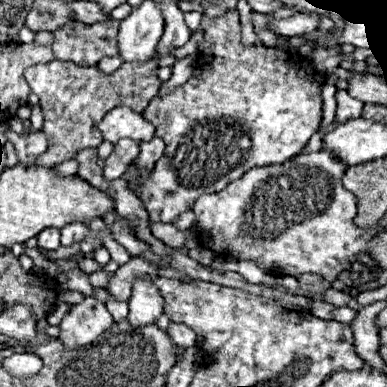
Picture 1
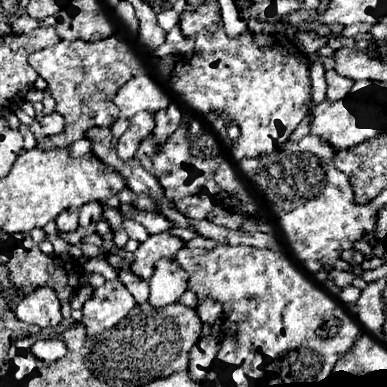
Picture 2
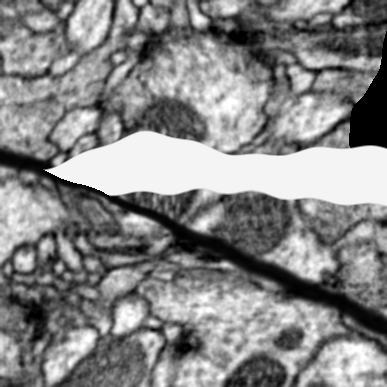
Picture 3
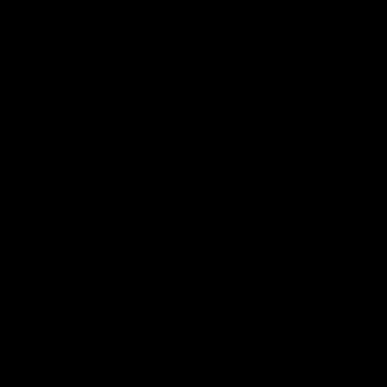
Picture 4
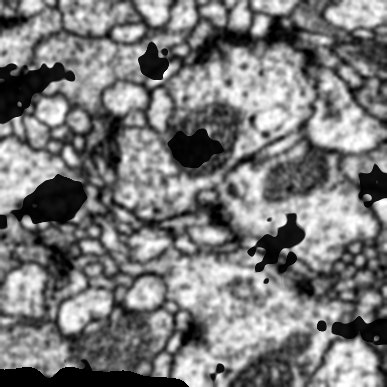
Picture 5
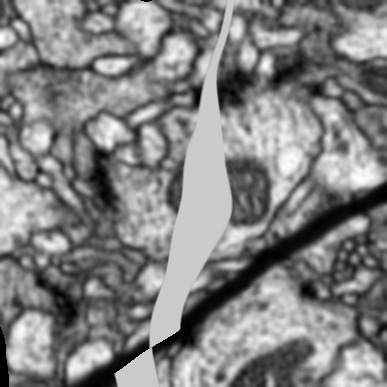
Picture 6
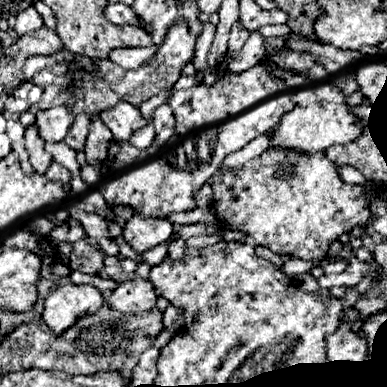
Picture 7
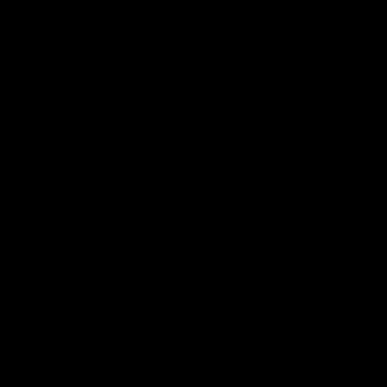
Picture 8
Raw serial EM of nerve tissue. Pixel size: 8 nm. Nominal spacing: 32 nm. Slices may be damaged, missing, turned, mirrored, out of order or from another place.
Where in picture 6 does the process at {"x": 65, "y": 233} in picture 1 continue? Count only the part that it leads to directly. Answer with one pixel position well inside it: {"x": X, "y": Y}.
{"x": 78, "y": 234}

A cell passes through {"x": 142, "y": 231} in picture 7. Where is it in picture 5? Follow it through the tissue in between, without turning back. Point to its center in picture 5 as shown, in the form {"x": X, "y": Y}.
{"x": 148, "y": 243}

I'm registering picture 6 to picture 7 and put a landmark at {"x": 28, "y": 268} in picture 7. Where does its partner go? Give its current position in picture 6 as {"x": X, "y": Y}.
{"x": 47, "y": 331}

